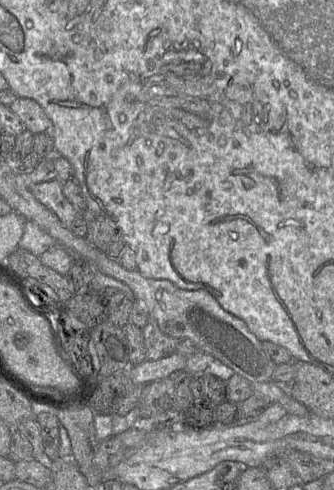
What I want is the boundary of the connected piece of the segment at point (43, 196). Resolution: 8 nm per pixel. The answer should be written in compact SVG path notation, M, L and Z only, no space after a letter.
M53 179L35 184L30 189L41 204L51 210L64 225L70 226L78 216L79 211L65 197L63 183L58 179Z

